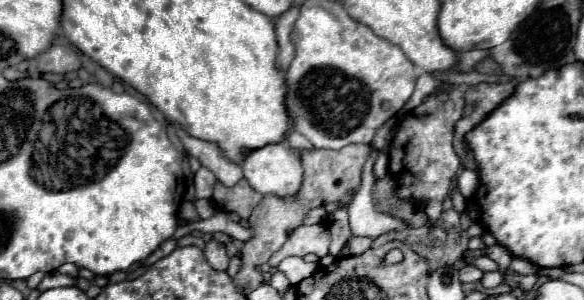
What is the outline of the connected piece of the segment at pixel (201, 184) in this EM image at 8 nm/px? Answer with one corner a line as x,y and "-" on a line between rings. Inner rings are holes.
199,168
197,174
195,174
195,192
197,192
197,198
211,198
213,194
213,188
217,184
217,178
213,176
213,172
209,172
207,168

